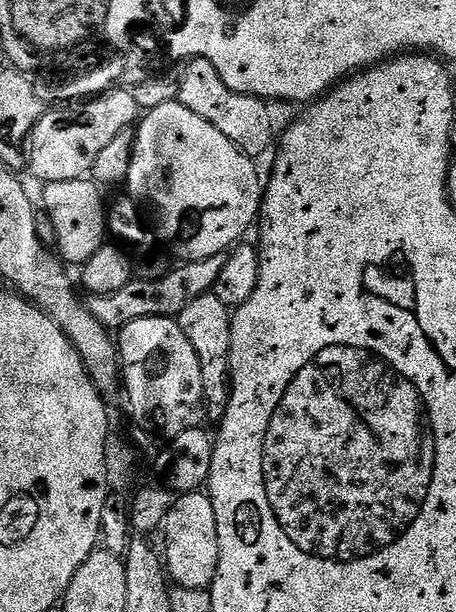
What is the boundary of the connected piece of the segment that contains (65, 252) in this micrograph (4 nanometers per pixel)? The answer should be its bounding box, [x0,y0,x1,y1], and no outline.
[43,177,106,266]

